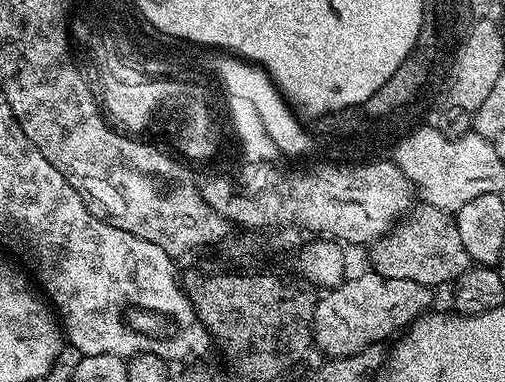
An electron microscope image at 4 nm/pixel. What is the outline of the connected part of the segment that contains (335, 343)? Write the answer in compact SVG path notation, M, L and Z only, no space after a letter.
M366 274L344 278L342 283L324 290L315 300L313 343L324 351L327 359L349 357L366 347L382 344L382 339L398 336L414 319L432 310L432 288L423 287L417 281Z

